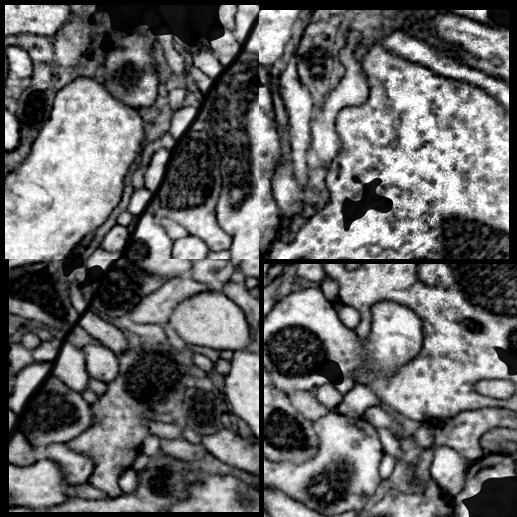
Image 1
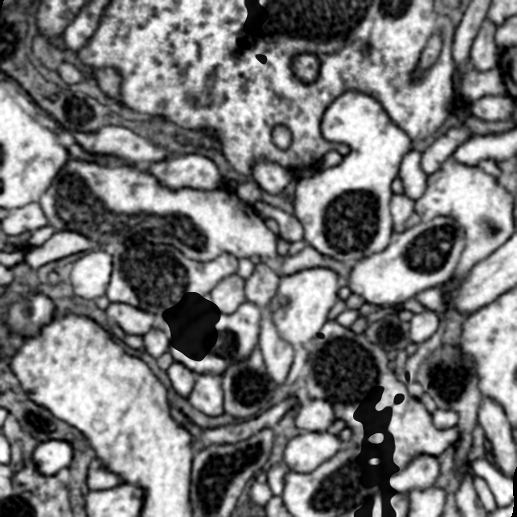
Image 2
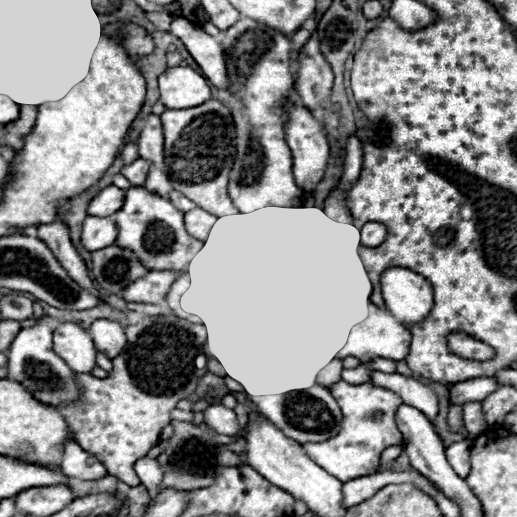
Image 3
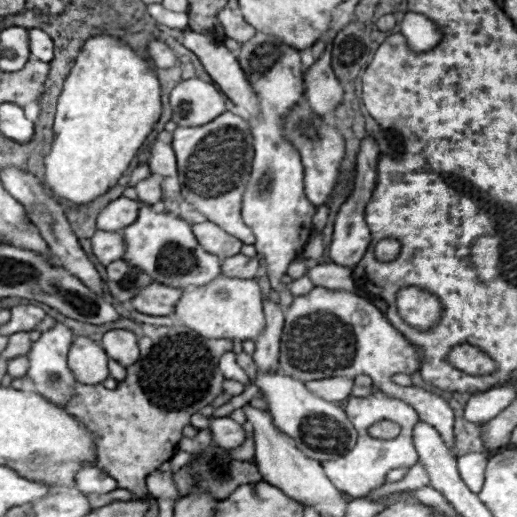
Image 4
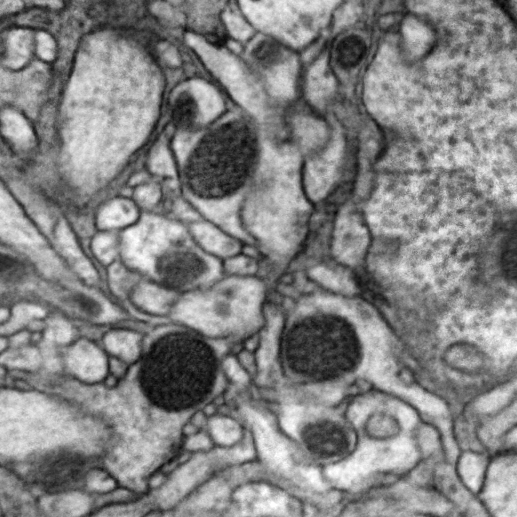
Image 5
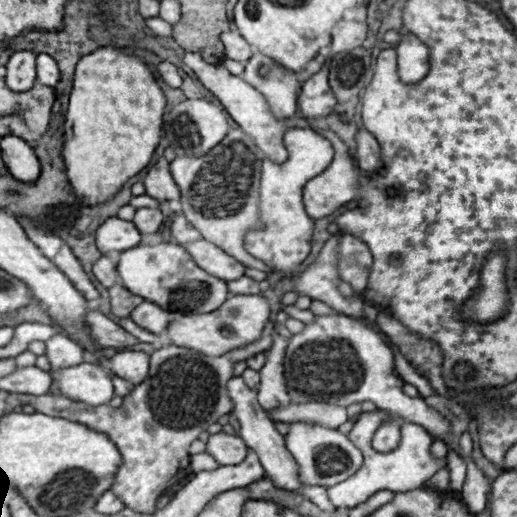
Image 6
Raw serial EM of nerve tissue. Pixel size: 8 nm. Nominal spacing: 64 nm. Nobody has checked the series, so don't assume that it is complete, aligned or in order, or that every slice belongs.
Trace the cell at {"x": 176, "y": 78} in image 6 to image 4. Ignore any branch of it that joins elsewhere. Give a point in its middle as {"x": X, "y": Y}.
{"x": 162, "y": 56}

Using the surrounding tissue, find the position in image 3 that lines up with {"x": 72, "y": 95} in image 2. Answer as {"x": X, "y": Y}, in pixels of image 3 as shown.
{"x": 352, "y": 20}

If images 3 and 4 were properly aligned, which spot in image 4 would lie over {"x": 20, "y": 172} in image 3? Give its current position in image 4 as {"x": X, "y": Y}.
{"x": 33, "y": 185}

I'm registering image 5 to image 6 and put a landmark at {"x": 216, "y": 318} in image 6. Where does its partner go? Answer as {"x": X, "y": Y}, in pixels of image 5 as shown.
{"x": 213, "y": 297}

